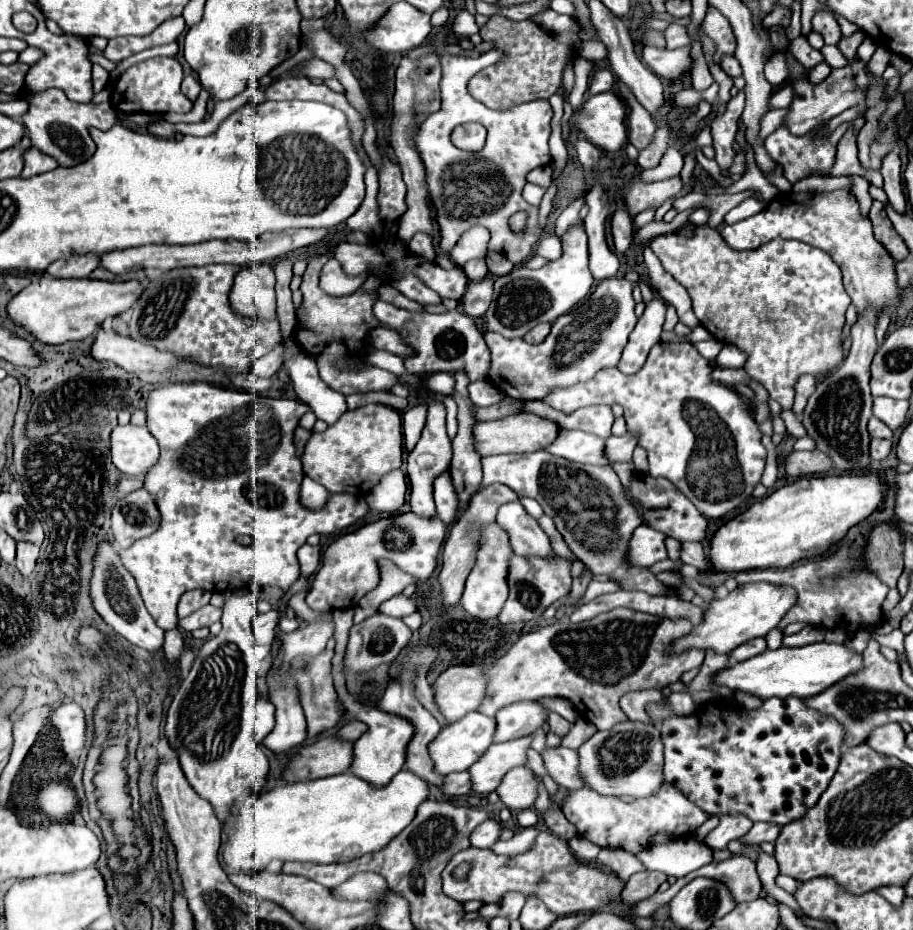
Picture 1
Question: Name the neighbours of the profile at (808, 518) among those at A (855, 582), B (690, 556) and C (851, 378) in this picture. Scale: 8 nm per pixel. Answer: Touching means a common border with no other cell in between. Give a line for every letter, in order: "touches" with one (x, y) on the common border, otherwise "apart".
A: touches (763, 568)
B: touches (710, 562)
C: touches (848, 472)

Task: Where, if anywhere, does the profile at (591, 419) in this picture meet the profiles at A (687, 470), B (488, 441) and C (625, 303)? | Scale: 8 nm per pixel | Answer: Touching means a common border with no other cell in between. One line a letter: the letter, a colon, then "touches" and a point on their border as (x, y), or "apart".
A: touches (576, 409)
B: touches (545, 417)
C: touches (533, 400)

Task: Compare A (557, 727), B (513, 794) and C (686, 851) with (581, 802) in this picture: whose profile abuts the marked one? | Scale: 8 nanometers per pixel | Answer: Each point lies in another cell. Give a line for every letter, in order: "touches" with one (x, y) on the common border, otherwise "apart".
A: apart
B: apart
C: touches (683, 836)

